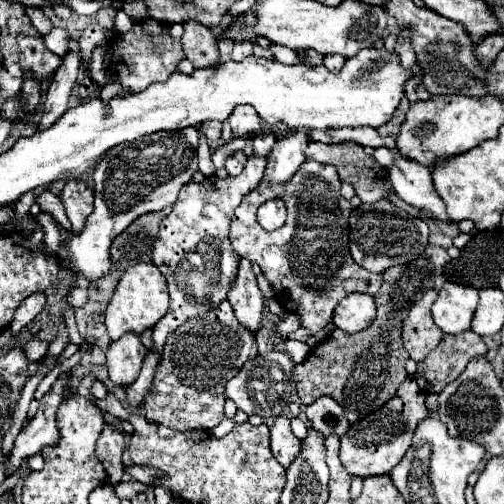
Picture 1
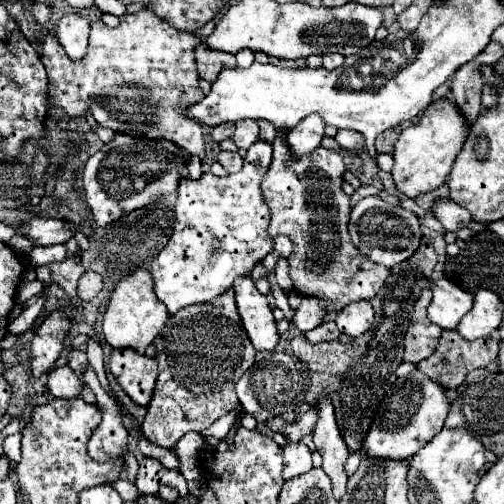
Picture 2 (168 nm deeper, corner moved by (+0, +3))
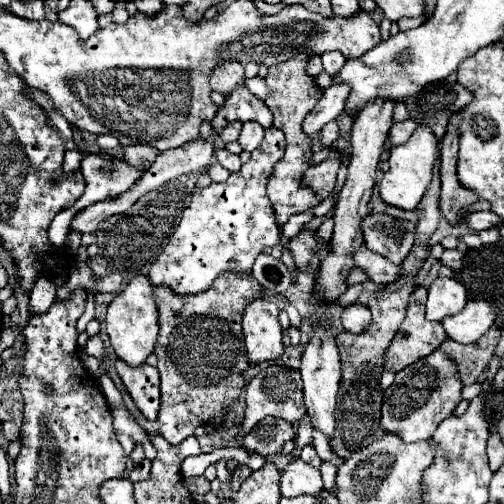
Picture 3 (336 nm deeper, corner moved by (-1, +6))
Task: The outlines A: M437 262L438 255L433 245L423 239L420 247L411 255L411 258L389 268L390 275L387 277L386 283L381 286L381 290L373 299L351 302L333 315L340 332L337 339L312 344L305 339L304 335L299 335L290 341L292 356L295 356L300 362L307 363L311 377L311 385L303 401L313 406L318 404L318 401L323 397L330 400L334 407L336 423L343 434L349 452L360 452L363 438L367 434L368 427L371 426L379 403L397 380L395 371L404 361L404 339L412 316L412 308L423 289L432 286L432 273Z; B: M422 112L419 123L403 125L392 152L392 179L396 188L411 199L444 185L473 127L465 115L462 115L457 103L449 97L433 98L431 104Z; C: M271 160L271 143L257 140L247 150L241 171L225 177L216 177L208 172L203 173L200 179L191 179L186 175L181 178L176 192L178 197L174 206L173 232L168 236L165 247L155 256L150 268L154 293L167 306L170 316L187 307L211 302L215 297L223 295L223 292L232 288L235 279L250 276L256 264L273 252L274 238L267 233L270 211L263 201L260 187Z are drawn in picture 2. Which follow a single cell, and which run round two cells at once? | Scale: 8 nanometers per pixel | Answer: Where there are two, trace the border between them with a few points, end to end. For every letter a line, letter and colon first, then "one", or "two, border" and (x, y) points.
A: two, border (370, 300), (373, 308), (373, 321), (371, 325), (357, 336), (340, 334)
B: one
C: one

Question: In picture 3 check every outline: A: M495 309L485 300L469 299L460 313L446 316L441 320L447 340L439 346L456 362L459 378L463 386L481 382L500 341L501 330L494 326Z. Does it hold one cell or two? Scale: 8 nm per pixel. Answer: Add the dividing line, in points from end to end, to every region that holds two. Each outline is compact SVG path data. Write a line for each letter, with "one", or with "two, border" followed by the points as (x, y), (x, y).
A: two, border (493, 326), (472, 343), (460, 343), (450, 338), (447, 339)

